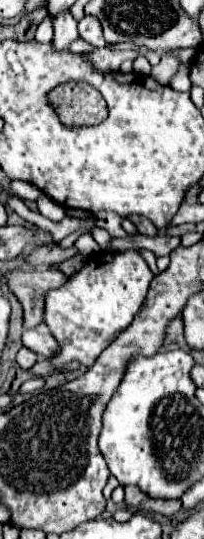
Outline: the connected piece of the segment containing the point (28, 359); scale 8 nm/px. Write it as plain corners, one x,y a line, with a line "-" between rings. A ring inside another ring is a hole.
25,346
17,352
17,364
19,364
23,370
29,370
35,362
37,362
37,354
31,352
31,350
27,350

